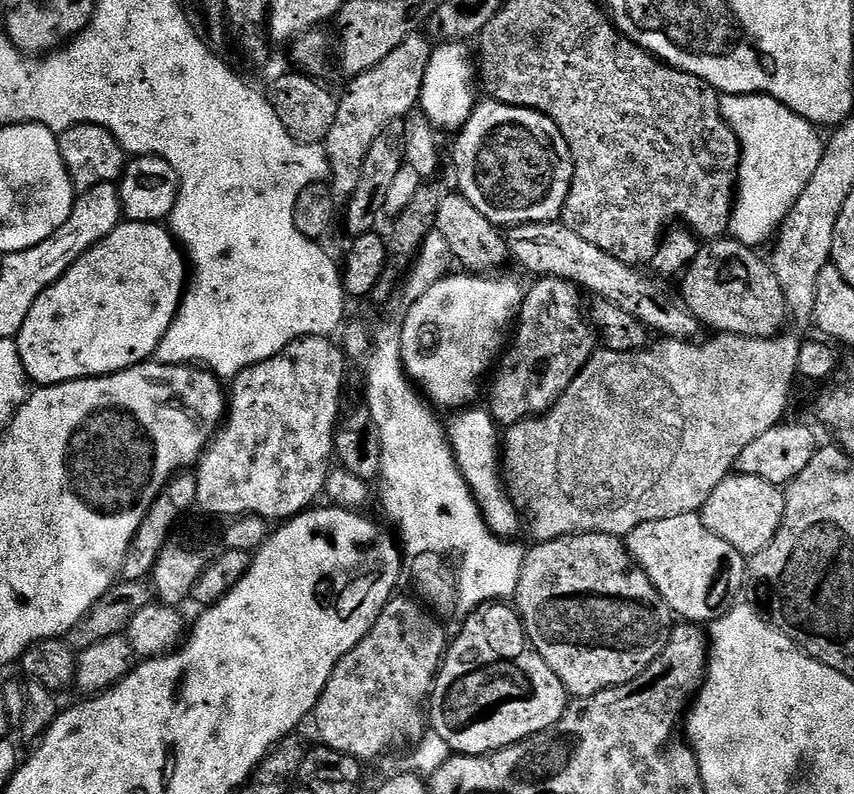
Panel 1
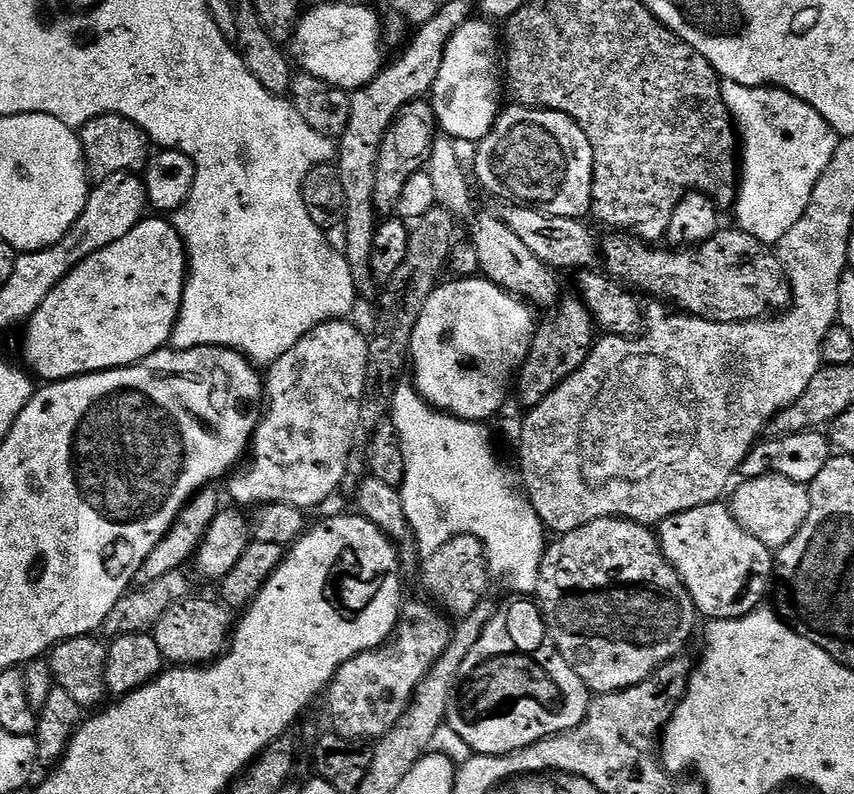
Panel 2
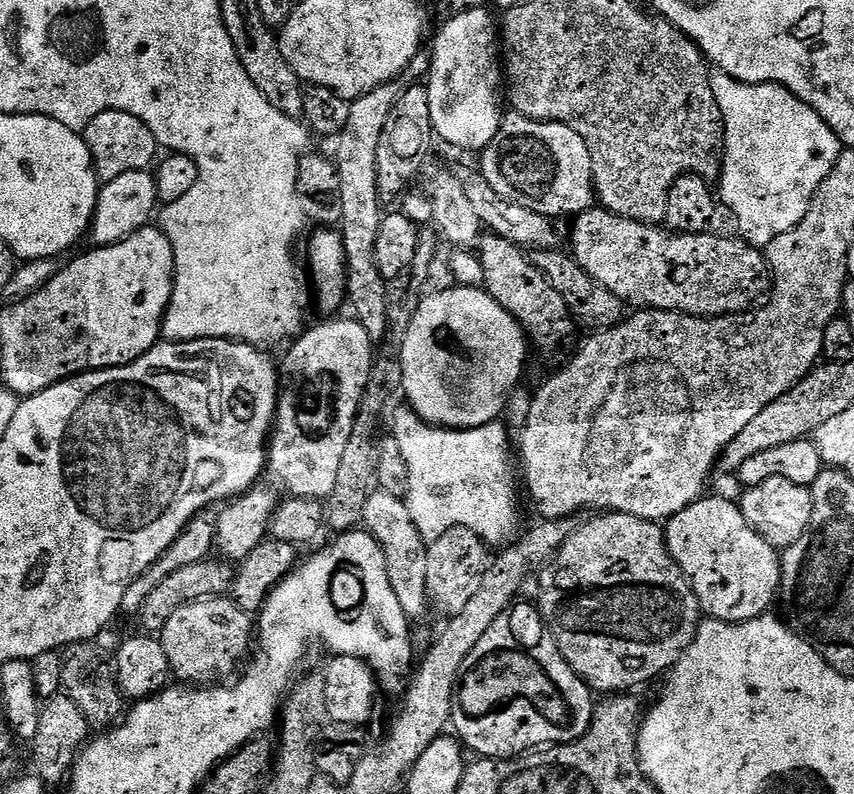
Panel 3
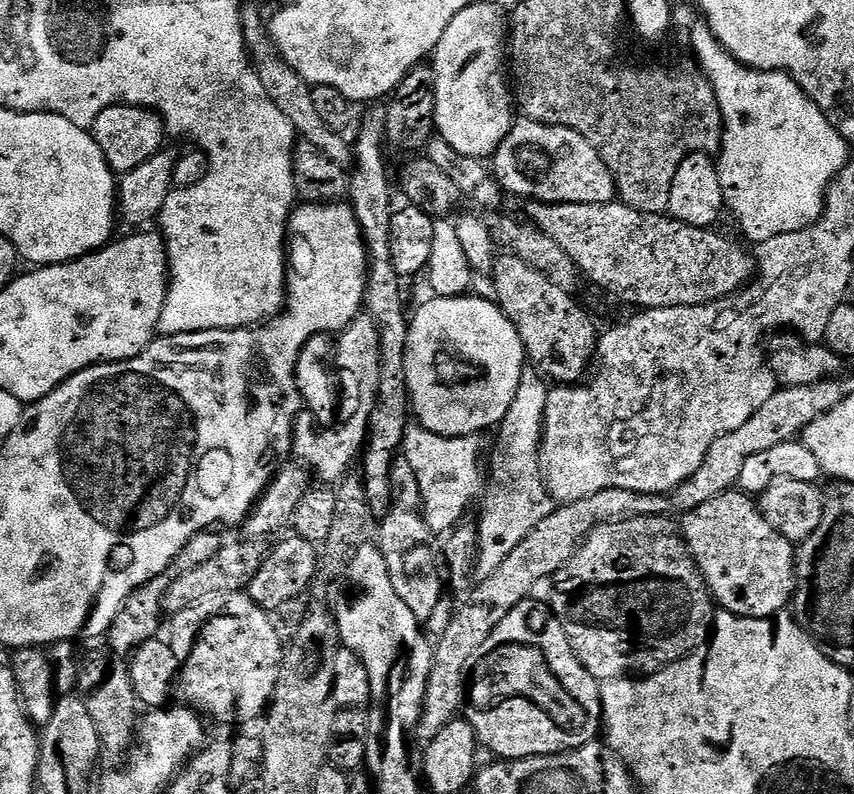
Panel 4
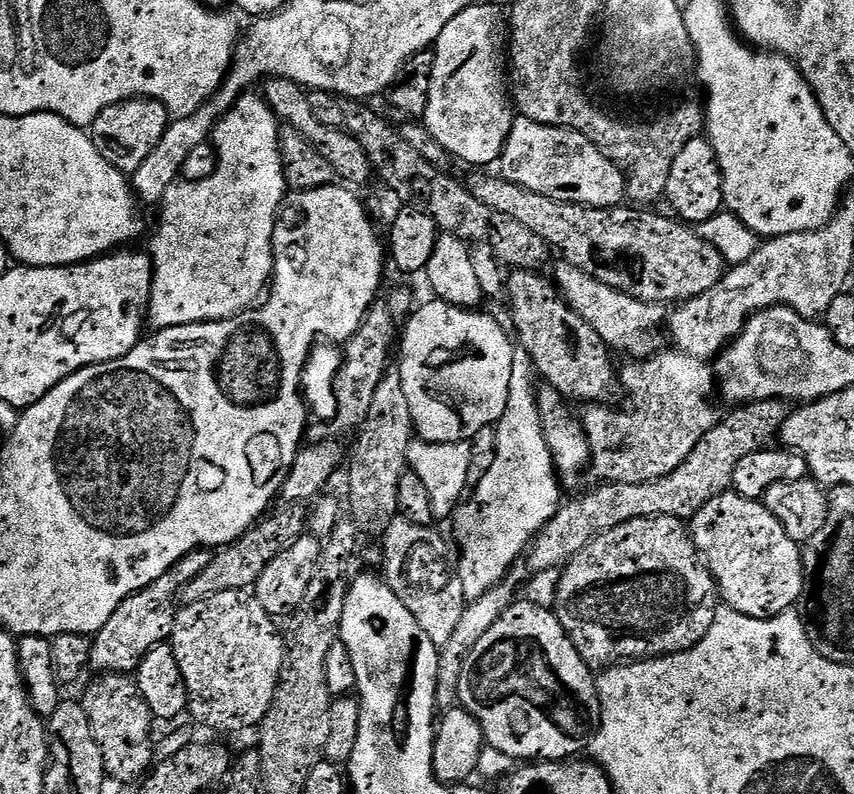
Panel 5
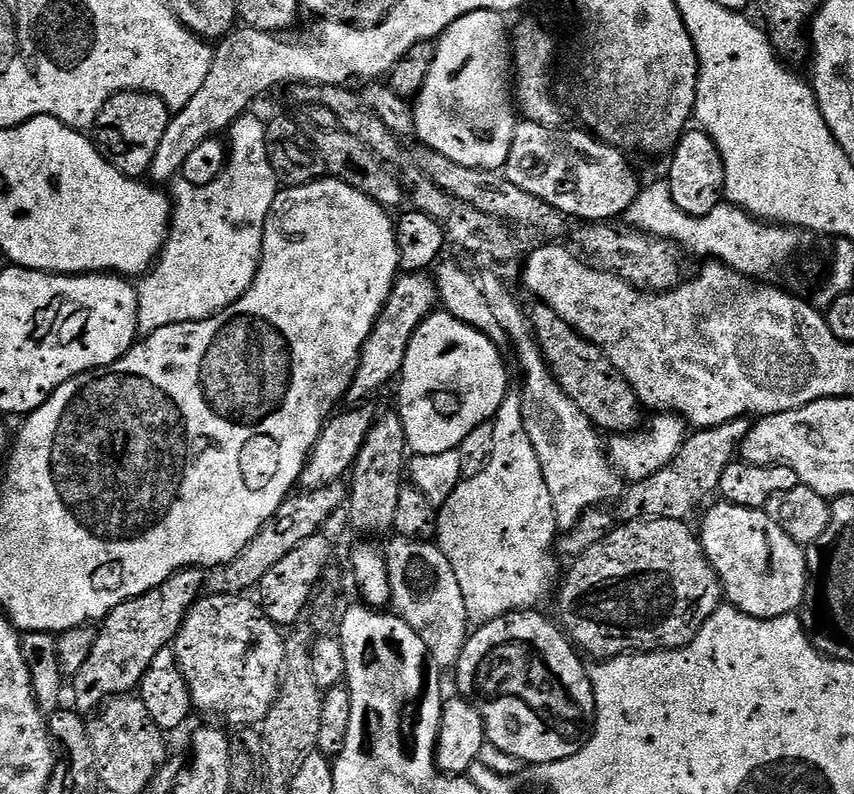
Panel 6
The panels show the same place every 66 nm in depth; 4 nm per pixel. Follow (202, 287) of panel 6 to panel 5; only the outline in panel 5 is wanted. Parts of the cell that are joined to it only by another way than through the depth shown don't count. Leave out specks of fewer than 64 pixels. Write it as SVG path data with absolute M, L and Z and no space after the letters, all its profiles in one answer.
M260 94L243 95L235 108L217 124L210 137L214 145L216 171L210 174L210 178L191 185L192 208L163 209L160 233L152 240L152 302L146 309L146 320L151 327L153 324L153 329L230 320L248 311L265 295L272 278L272 239L276 216L286 195L280 130L276 115Z

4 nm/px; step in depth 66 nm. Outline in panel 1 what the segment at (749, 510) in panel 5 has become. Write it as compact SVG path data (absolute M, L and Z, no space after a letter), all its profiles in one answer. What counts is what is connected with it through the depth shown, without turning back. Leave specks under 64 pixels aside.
M695 512L640 524L628 533L626 543L632 558L647 573L681 621L704 626L720 619L729 607L732 592L744 588L744 575L748 572L745 553L712 531Z

